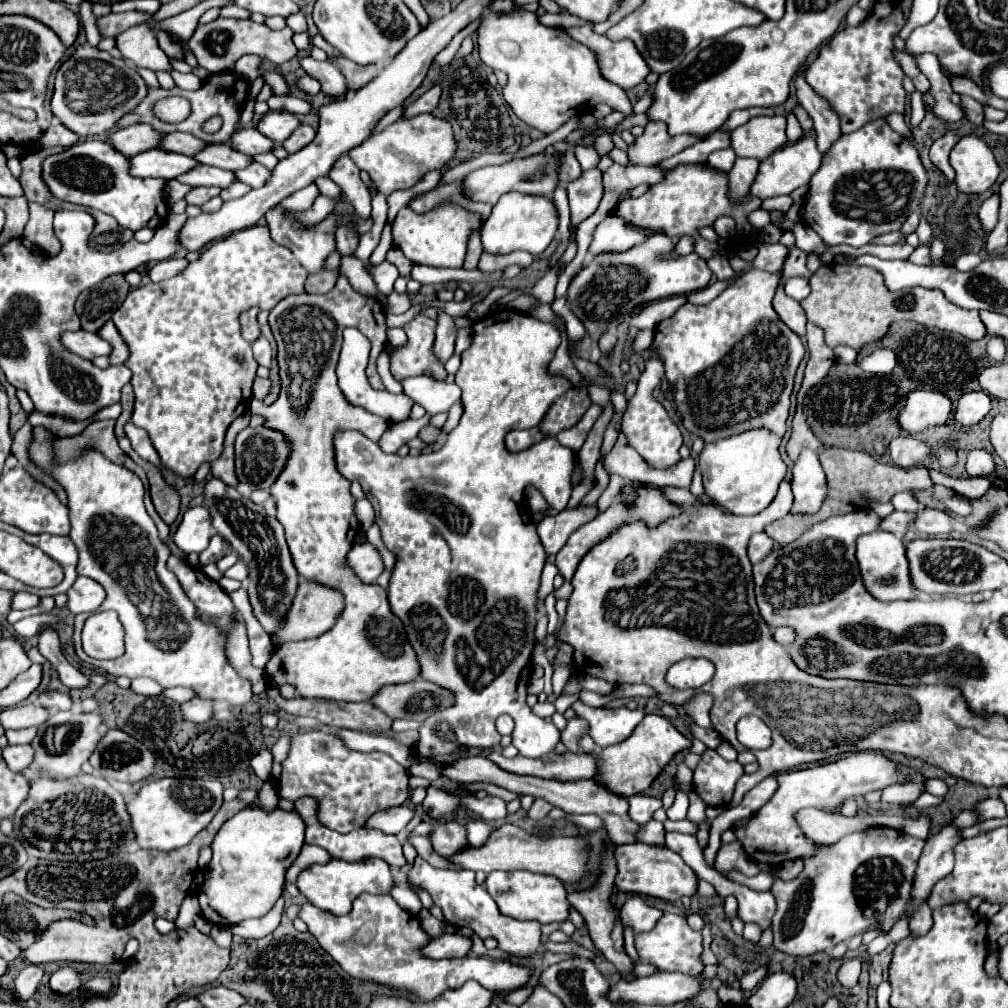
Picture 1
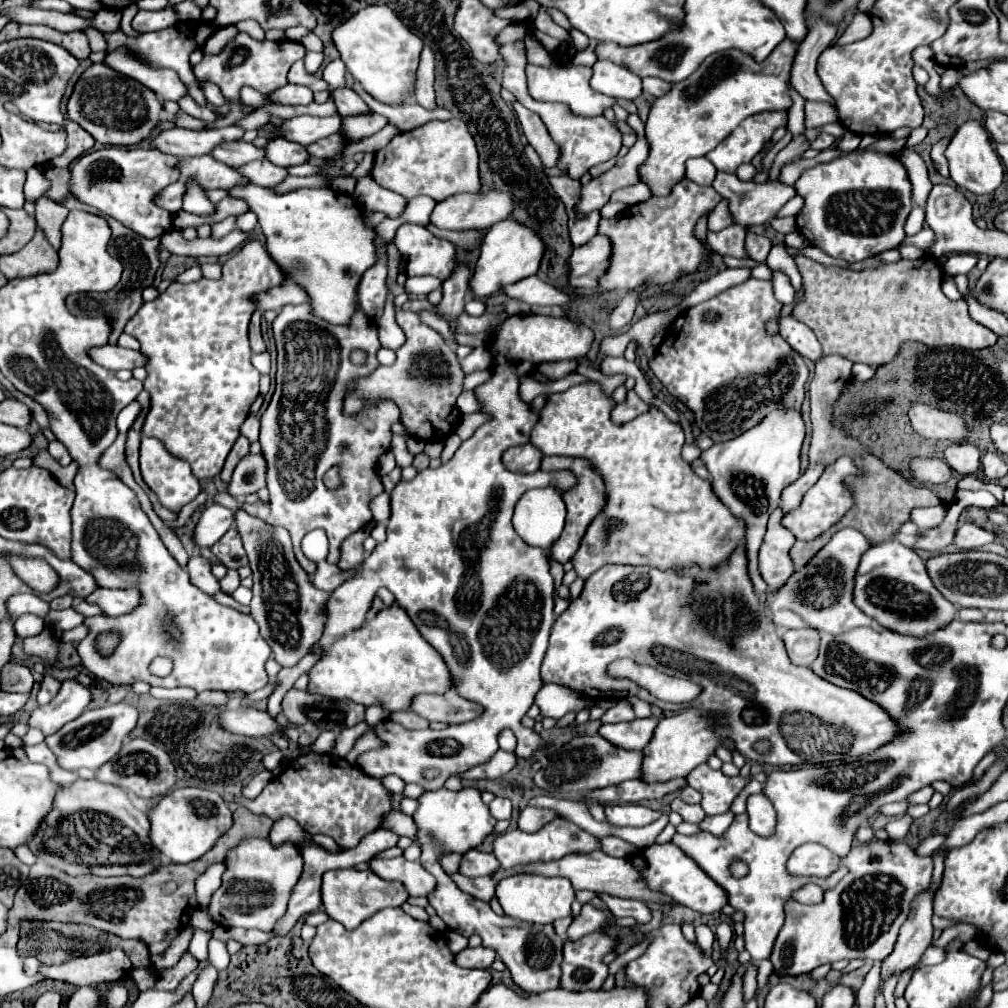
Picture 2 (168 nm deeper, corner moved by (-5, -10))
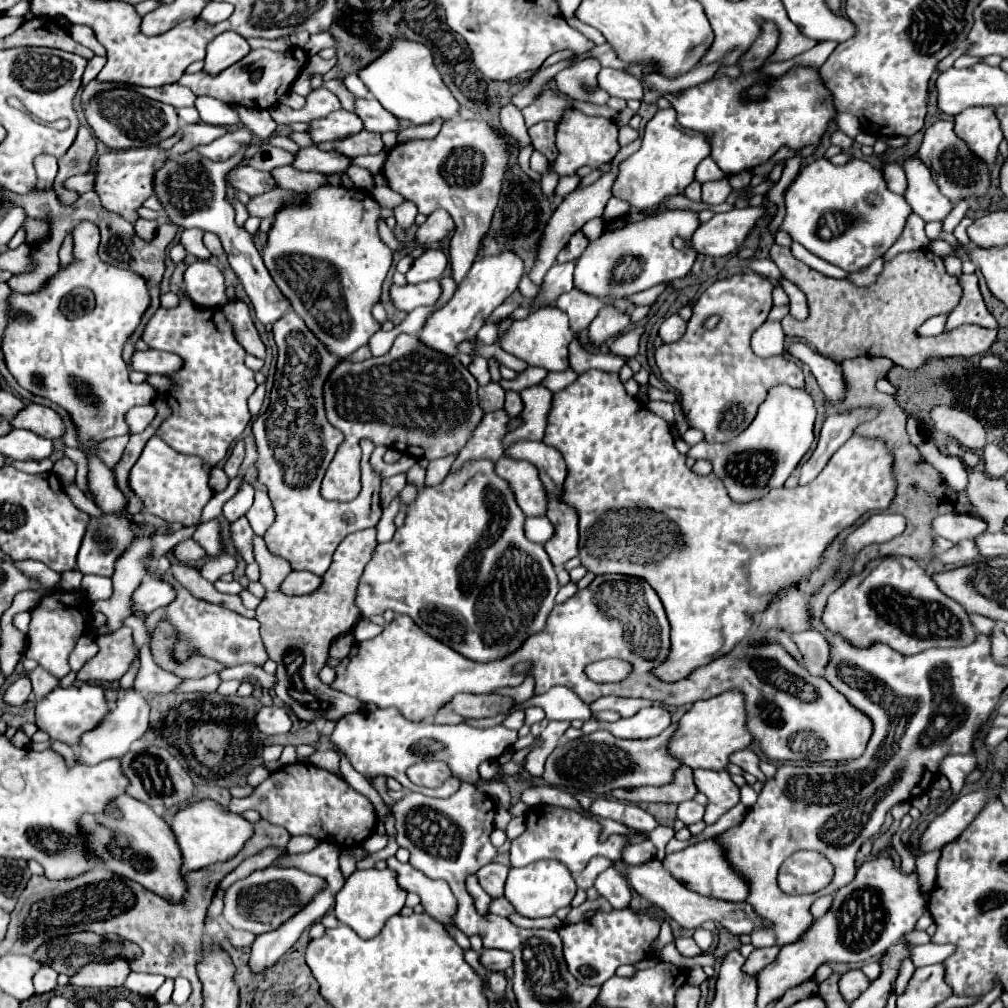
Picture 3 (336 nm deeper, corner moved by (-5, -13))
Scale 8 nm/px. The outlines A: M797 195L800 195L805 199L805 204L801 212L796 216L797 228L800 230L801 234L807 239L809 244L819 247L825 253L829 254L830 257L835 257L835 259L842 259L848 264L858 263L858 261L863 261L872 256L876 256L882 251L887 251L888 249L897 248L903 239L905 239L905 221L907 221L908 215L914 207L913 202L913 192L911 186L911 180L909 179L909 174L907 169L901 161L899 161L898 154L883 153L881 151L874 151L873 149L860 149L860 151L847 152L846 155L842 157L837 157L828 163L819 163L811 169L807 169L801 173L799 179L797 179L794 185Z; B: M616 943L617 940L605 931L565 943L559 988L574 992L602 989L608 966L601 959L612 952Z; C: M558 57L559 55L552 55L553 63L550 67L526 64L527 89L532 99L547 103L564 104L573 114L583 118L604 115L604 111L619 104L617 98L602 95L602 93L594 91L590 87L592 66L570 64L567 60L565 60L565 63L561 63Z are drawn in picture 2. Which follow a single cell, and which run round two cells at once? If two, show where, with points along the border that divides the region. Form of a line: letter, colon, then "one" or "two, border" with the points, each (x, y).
A: one
B: one
C: one

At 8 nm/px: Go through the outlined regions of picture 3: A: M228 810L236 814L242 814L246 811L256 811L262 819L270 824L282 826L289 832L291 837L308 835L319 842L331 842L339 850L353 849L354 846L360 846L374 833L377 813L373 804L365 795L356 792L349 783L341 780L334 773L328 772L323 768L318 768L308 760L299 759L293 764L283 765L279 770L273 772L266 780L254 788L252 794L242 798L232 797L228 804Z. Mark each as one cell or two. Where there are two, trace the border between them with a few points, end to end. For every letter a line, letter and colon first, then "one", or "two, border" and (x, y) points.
A: one

